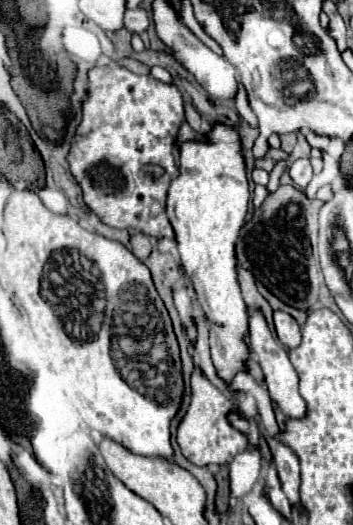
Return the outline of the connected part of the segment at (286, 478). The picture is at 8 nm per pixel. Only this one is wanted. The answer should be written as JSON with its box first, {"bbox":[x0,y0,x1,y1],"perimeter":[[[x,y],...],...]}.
{"bbox":[274,443,302,509],"perimeter":[[[278,443],[276,451],[274,451],[274,463],[276,463],[278,477],[280,477],[280,483],[282,483],[282,489],[284,489],[286,497],[290,499],[290,503],[292,503],[292,505],[298,505],[298,507],[302,509],[302,505],[300,505],[300,497],[298,497],[298,487],[300,487],[300,461],[298,461],[298,455],[294,455],[294,449],[290,449],[288,445],[284,445],[284,443]]]}

